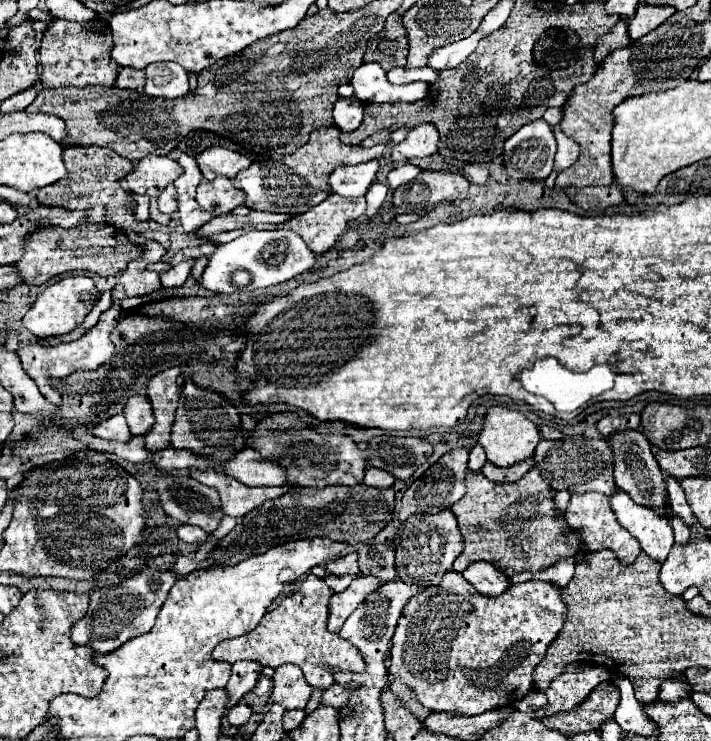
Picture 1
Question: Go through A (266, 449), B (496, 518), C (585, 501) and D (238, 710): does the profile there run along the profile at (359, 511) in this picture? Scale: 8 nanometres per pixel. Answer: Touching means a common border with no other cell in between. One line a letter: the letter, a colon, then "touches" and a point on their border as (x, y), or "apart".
A: touches (327, 485)
B: apart
C: apart
D: apart

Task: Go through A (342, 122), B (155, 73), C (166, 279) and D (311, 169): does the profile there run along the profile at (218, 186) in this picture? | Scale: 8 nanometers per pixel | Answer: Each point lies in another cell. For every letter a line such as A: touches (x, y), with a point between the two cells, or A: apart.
A: apart
B: apart
C: apart
D: touches (239, 190)

